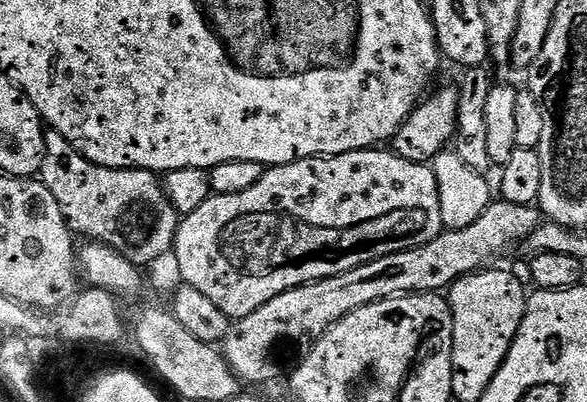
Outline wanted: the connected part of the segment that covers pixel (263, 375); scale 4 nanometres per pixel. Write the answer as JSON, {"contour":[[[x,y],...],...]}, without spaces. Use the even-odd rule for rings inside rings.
{"contour":[[[498,199],[490,202],[487,210],[483,210],[471,226],[463,226],[463,230],[443,230],[423,246],[404,248],[395,254],[375,258],[363,266],[355,266],[355,270],[287,290],[279,294],[279,298],[271,298],[267,306],[259,306],[255,314],[247,314],[247,318],[230,323],[229,333],[223,341],[225,361],[238,380],[246,385],[265,384],[277,372],[273,365],[273,347],[280,340],[290,340],[301,350],[308,350],[319,338],[323,338],[323,334],[327,334],[327,330],[331,330],[331,326],[335,326],[335,322],[363,306],[415,292],[444,293],[453,287],[456,280],[484,269],[493,262],[488,260],[495,259],[512,244],[513,247],[520,245],[542,223],[543,217],[534,205],[512,204]]]}

